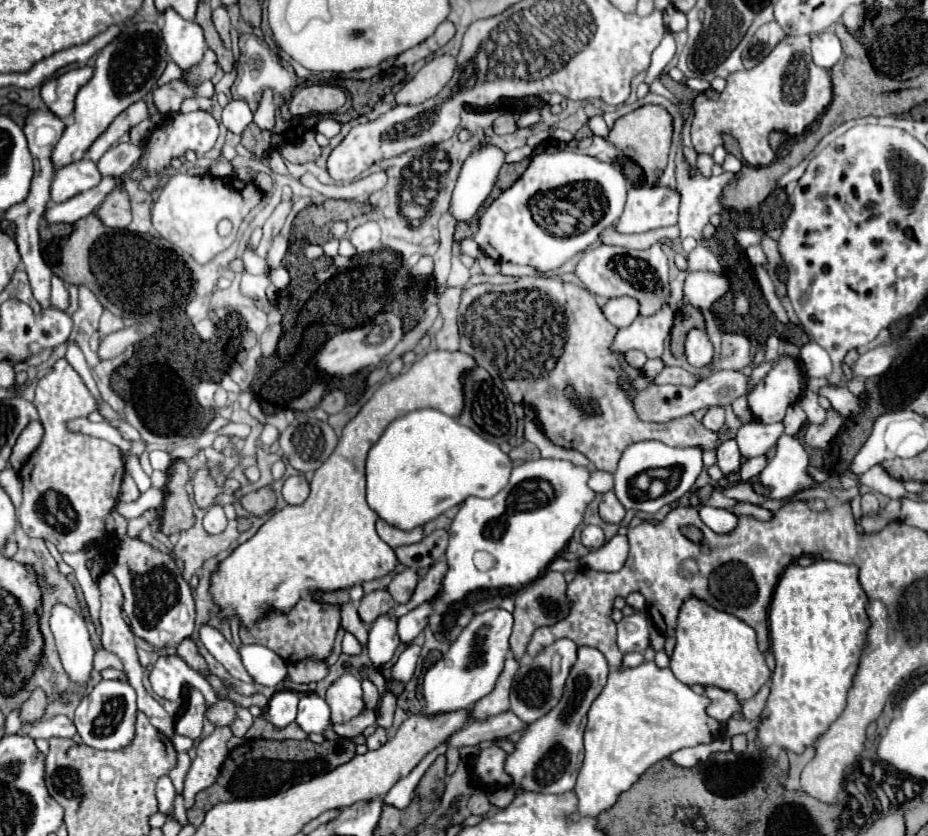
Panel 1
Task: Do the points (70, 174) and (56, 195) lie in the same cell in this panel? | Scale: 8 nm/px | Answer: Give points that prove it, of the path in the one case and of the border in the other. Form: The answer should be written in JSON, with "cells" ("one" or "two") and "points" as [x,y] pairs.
{"cells":"one","points":[[57,192]]}

